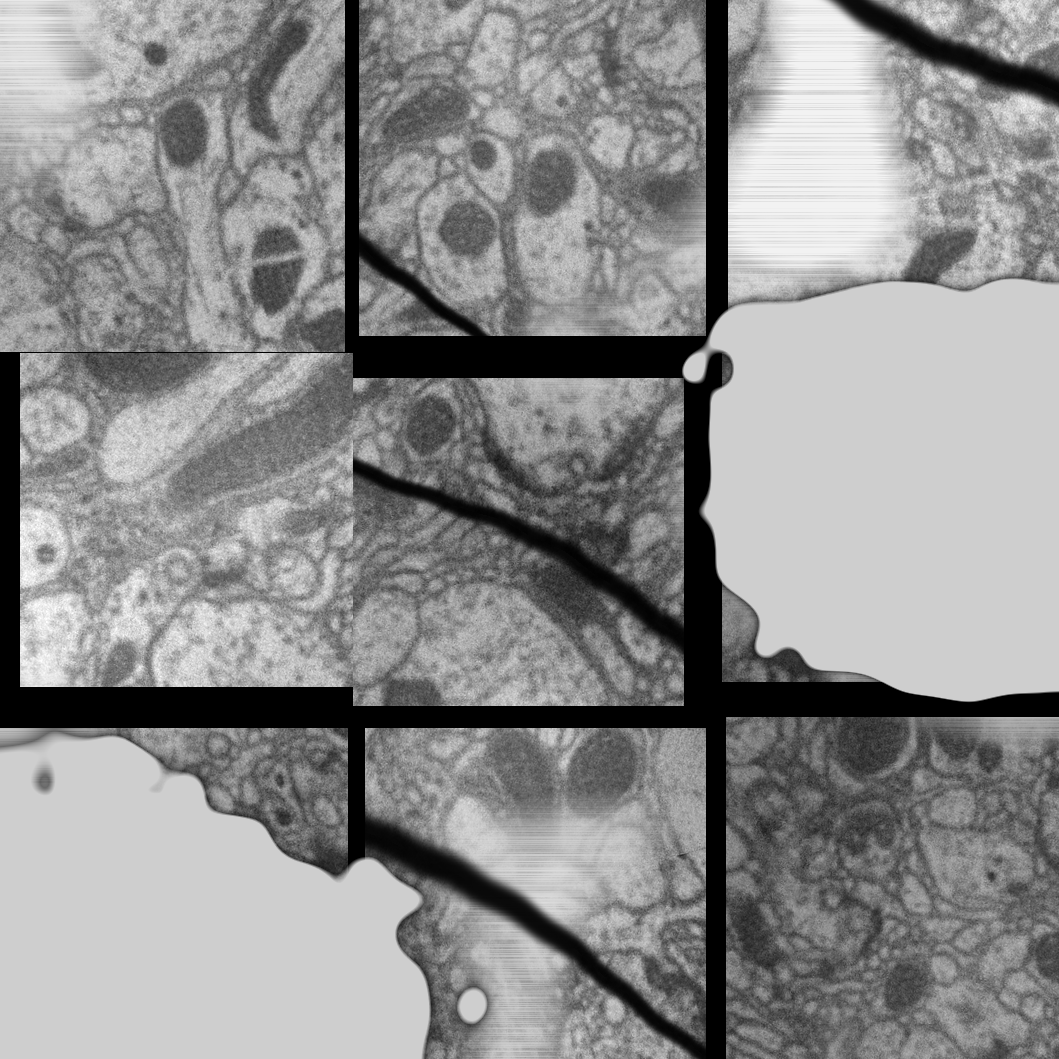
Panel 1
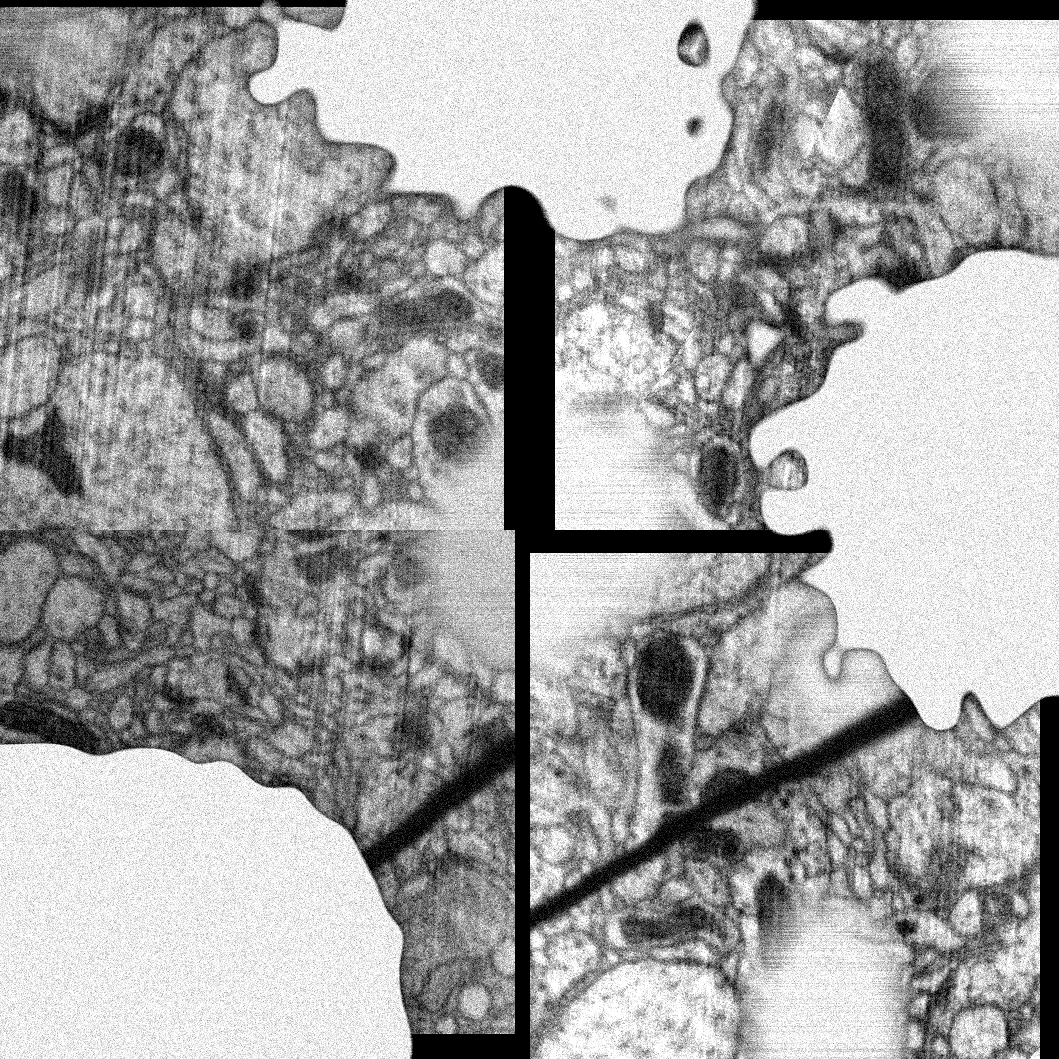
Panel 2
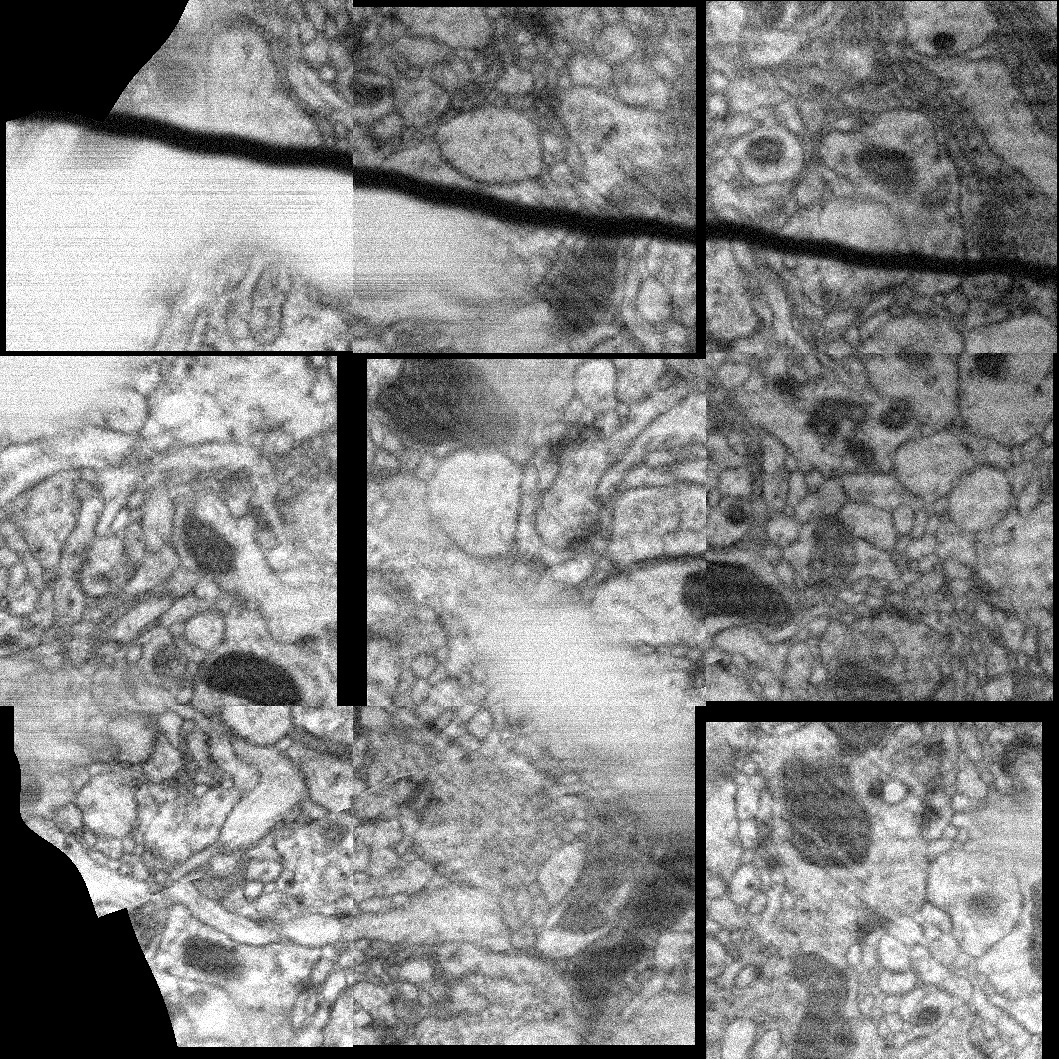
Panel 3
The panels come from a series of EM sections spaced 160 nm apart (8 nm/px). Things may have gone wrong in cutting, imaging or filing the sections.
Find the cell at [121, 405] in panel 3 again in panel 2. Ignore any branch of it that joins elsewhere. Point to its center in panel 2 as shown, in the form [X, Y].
[705, 880]

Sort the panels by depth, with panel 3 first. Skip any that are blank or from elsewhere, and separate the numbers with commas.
3, 1, 2

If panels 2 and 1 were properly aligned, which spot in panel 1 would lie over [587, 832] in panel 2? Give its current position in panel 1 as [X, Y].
[144, 314]

